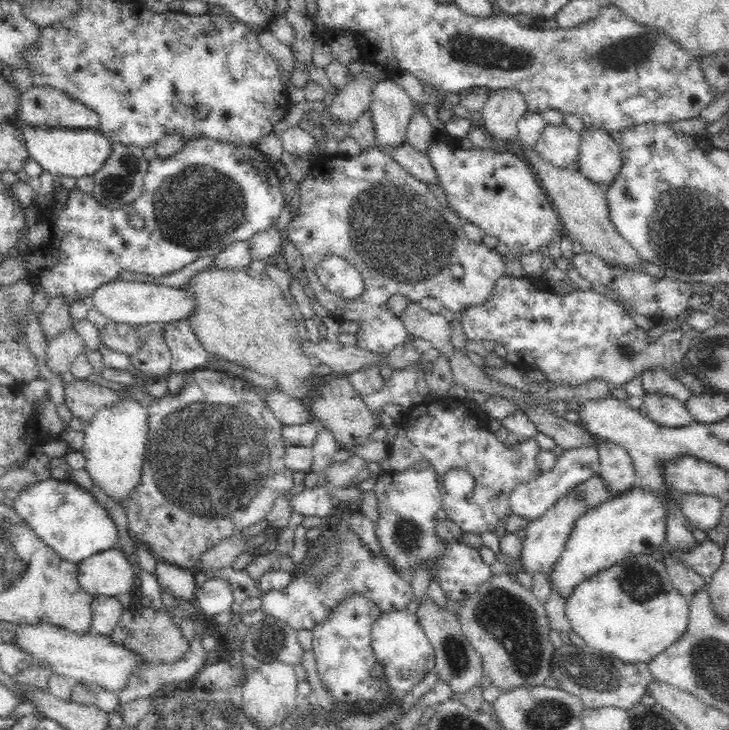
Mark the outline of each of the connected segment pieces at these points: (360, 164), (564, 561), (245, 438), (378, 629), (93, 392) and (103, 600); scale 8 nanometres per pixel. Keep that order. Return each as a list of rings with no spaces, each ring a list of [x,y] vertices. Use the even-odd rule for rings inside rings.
[[[376,147],[355,157],[330,155],[322,166],[310,169],[300,180],[294,180],[294,176],[288,172],[288,164],[281,157],[273,162],[273,167],[283,194],[283,207],[290,216],[285,228],[286,236],[288,242],[300,252],[308,286],[329,316],[339,323],[356,325],[358,330],[354,336],[358,340],[357,345],[387,351],[409,338],[402,316],[396,316],[388,304],[395,294],[404,296],[412,303],[419,303],[426,298],[436,299],[443,308],[454,313],[465,309],[468,311],[486,302],[492,294],[494,282],[498,276],[504,275],[504,265],[497,250],[468,239],[464,221],[441,206],[427,184],[416,180],[398,161]],[[329,255],[342,258],[362,276],[365,290],[354,301],[326,293],[316,281],[314,268]]]
[[[634,488],[632,492],[628,490],[628,494],[610,498],[576,520],[562,552],[546,572],[547,581],[554,594],[568,601],[580,584],[598,572],[618,564],[618,561],[626,557],[649,554],[649,550],[660,546],[665,540],[661,500],[656,500],[649,492],[639,488]]]
[[[212,367],[198,368],[191,370],[186,375],[186,382],[182,393],[179,396],[162,396],[155,400],[150,400],[144,408],[147,420],[147,441],[146,441],[146,459],[143,466],[142,480],[138,486],[138,492],[134,500],[126,506],[125,512],[128,520],[128,528],[135,541],[140,542],[150,551],[152,551],[160,560],[170,564],[182,567],[184,569],[193,568],[199,559],[217,544],[236,532],[256,524],[266,516],[266,511],[277,501],[282,498],[293,486],[291,471],[283,461],[285,455],[286,443],[283,441],[280,427],[283,425],[252,393],[252,389],[246,385],[246,381],[234,374],[229,374],[224,370]]]
[[[408,610],[382,614],[371,622],[370,646],[376,662],[383,665],[388,686],[396,695],[409,695],[411,688],[422,680],[425,672],[435,666],[434,651],[418,620],[418,614]]]
[[[76,379],[74,382],[66,383],[65,393],[65,404],[73,416],[84,422],[94,418],[102,408],[116,405],[124,397],[121,392],[91,383],[86,379]]]
[[[96,596],[91,600],[89,630],[96,635],[108,635],[124,614],[124,606],[116,597]]]

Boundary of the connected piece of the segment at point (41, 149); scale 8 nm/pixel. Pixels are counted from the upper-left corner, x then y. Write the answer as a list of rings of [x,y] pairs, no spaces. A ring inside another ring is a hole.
[[[26,125],[26,143],[30,157],[34,158],[42,168],[53,175],[80,178],[92,176],[108,162],[112,154],[113,142],[104,136],[98,128],[92,130],[65,130],[64,128],[32,128]]]

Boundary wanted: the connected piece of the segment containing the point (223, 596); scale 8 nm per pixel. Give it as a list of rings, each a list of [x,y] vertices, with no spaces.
[[[207,576],[203,587],[198,588],[196,598],[195,604],[201,616],[210,620],[232,606],[232,584],[226,578]]]

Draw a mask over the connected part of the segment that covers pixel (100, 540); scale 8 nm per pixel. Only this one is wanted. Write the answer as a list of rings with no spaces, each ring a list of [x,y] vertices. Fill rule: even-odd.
[[[50,478],[26,485],[12,500],[14,512],[36,537],[55,554],[72,564],[99,552],[112,549],[116,542],[113,520],[90,492],[74,481]]]

